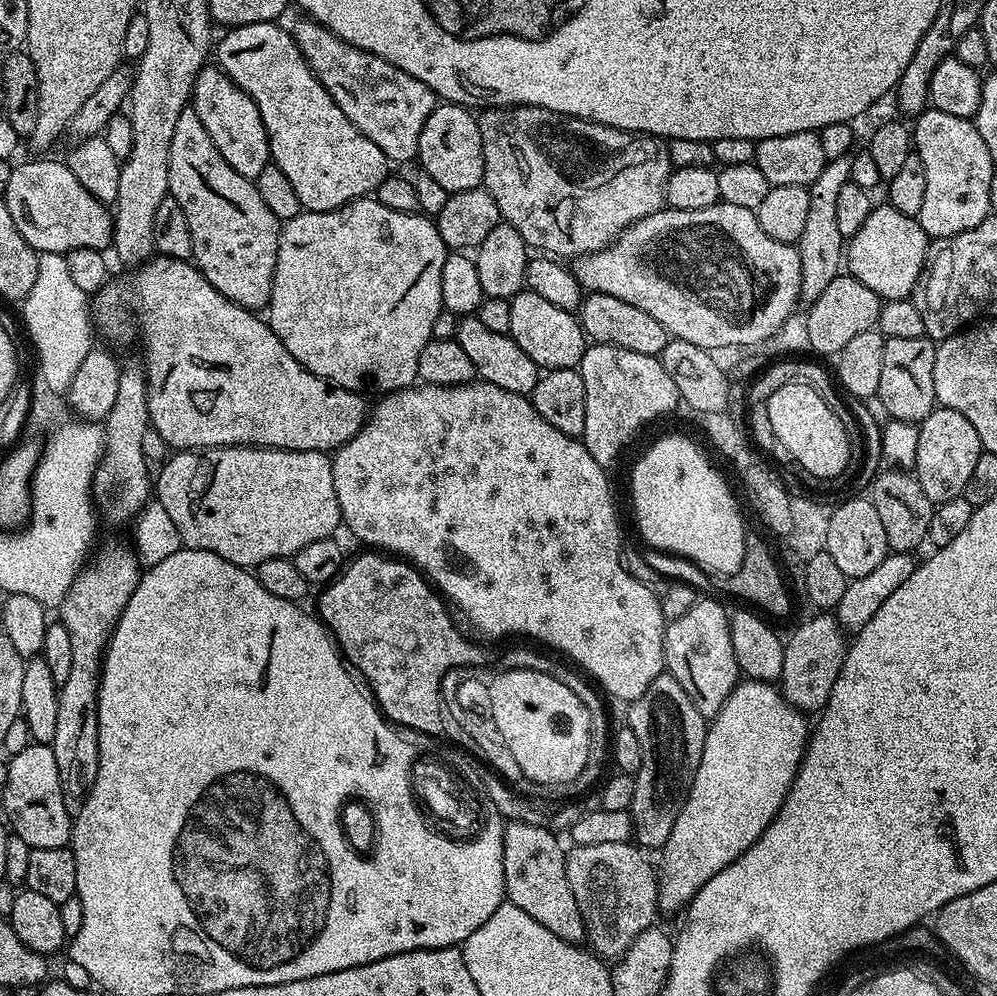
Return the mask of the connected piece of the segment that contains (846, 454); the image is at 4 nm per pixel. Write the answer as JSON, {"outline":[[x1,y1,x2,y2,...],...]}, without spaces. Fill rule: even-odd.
{"outline":[[795,382,774,390,768,399,768,417,781,449,792,455,792,460,804,472,820,480,832,480,848,472,848,459,852,457,850,442,838,414,809,384]]}

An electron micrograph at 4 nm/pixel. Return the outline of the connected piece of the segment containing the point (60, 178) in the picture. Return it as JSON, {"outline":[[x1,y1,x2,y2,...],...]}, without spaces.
{"outline":[[34,159,38,160,17,163,13,167,10,183,2,194,6,206,10,206,14,223,18,225,18,230,22,230,22,238,26,238,37,253,67,254,79,248,107,249,112,243,113,213,109,205,94,198,94,194,78,182,63,159]]}

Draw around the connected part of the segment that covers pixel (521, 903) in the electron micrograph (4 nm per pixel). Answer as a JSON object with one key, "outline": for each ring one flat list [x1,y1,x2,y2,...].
{"outline":[[526,820,505,823,502,870,504,871,504,895,507,903,526,910,534,922,542,922,546,930,558,934,571,944,585,939,582,910,574,902,574,890,566,878,566,852,556,841,557,833,551,827]]}

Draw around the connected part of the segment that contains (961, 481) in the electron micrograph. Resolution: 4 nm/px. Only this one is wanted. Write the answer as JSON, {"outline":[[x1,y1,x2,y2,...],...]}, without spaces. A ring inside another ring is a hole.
{"outline":[[933,408,930,415,918,424,918,458,914,469,916,481,922,490,926,490,926,498,937,505,963,496,966,481,978,463,981,451,978,430,974,430,974,426,970,426,970,421,962,418,958,410]]}

